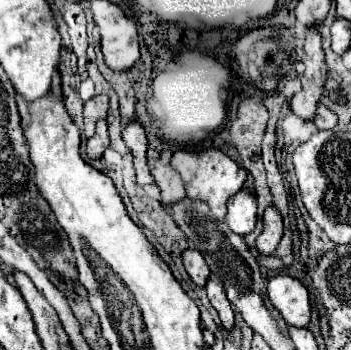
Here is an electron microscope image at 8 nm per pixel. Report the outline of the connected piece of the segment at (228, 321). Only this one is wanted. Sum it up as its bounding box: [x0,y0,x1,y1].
[207,276,235,330]

